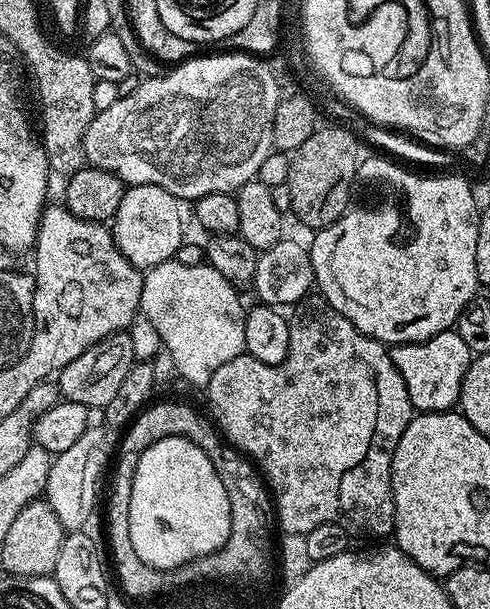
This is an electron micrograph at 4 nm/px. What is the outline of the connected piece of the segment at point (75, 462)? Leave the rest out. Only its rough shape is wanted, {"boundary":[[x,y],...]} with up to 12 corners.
{"boundary":[[103,423],[53,459],[43,495],[66,532],[97,505],[118,432]]}

